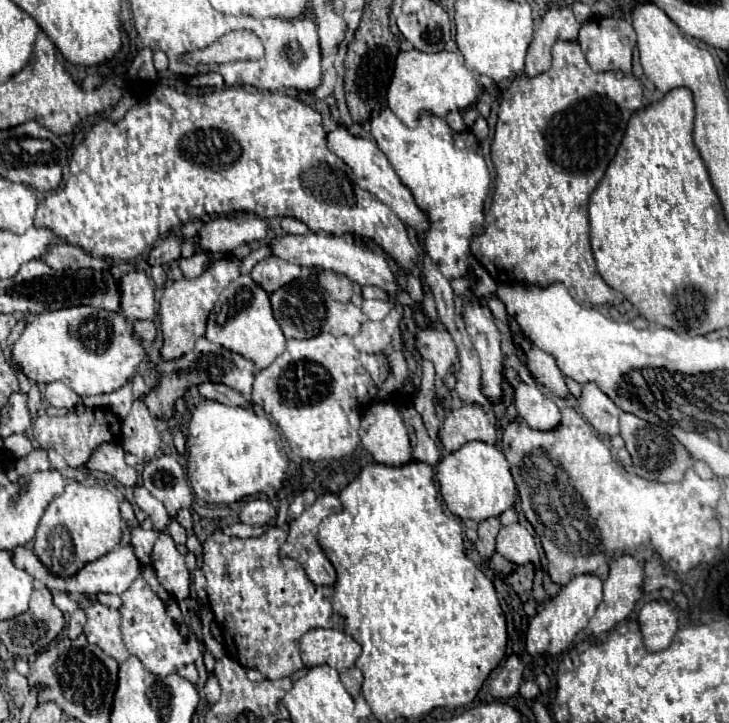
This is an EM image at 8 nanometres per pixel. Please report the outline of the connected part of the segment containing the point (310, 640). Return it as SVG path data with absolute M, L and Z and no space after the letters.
M310 629L300 639L300 651L306 667L330 665L340 673L350 669L360 657L360 645L338 629Z

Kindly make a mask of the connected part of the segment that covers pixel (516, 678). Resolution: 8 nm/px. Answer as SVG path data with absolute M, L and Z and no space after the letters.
M517 655L506 658L504 667L488 681L490 693L496 699L509 699L518 693L523 681L524 665Z

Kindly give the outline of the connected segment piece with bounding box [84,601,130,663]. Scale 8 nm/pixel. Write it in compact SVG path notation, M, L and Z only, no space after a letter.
M98 601L92 603L86 609L84 635L88 643L98 645L106 655L114 657L118 663L130 657L120 637L120 613L116 609L110 609Z

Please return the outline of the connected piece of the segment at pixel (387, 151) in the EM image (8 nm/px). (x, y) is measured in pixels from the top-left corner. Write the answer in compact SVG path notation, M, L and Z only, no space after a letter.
M390 109L374 113L370 127L380 151L388 157L402 183L412 191L418 207L424 209L432 221L432 227L424 235L428 257L446 279L468 275L470 239L482 231L482 209L490 187L488 167L478 139L468 131L452 131L442 117L434 115L422 115L420 125L408 129Z

